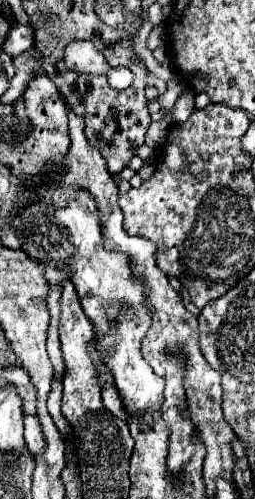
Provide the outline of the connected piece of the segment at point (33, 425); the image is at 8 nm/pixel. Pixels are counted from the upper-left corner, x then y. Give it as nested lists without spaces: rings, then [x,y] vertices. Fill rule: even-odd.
[[[24,416],[24,438],[26,438],[26,444],[28,444],[28,450],[32,454],[40,454],[44,450],[44,436],[42,436],[42,430],[40,430],[40,424],[36,418],[32,416]]]

